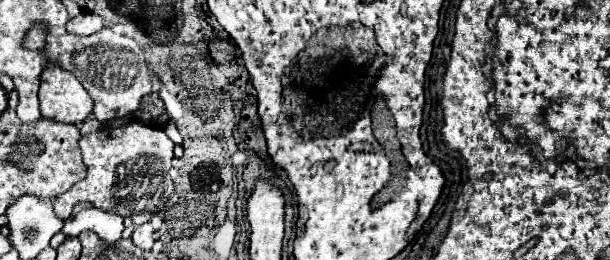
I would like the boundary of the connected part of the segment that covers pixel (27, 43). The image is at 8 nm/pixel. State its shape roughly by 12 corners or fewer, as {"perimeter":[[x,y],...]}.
{"perimeter":[[36,23],[24,37],[22,47],[44,49],[46,25]]}

